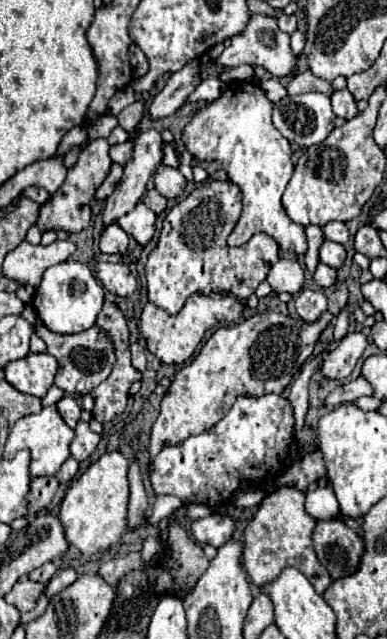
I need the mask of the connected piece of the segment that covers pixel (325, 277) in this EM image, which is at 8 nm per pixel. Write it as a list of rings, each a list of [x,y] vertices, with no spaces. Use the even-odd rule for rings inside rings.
[[[319,263],[313,279],[315,279],[315,283],[317,283],[321,289],[327,289],[327,287],[331,287],[331,285],[337,281],[337,273],[335,273],[333,267],[329,267],[329,265],[325,265],[325,263]]]

